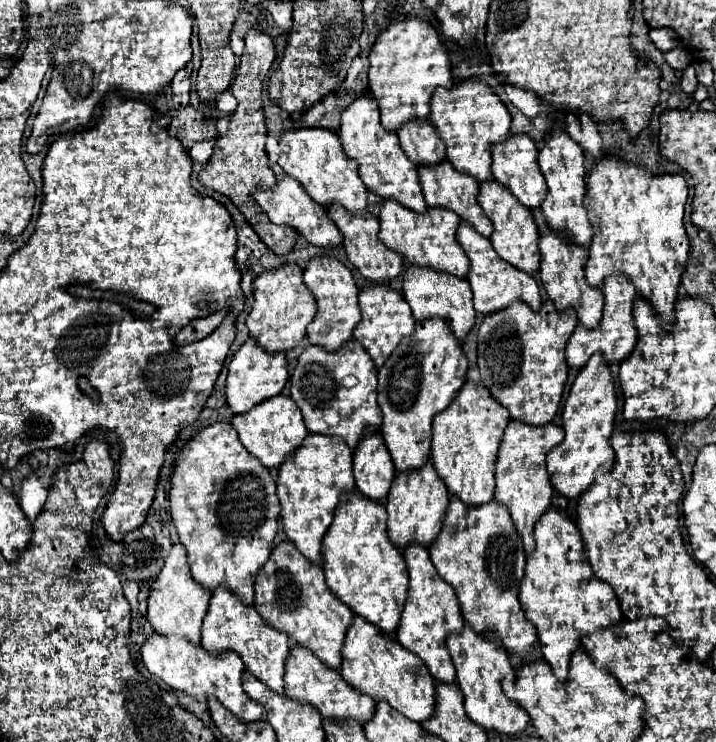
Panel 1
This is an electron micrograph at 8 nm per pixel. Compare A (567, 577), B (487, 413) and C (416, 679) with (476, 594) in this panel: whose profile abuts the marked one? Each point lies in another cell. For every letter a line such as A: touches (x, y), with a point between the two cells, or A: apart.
A: touches (521, 603)
B: touches (470, 504)
C: apart

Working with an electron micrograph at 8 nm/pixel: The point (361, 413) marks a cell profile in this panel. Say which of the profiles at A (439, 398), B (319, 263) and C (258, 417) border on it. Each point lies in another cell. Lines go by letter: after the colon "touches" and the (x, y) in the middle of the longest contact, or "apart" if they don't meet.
A: touches (376, 398)
B: touches (331, 349)
C: touches (301, 413)

